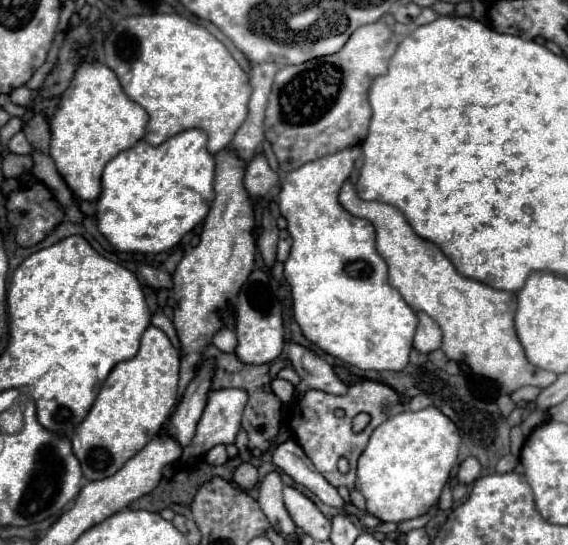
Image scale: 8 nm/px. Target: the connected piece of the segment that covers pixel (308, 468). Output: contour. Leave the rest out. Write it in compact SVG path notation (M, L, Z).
M287 440L283 444L279 444L273 452L271 452L271 462L285 474L289 474L297 484L309 488L317 498L321 498L325 504L335 506L335 508L345 508L347 512L355 514L361 518L365 528L375 528L379 524L379 520L371 514L359 514L359 510L355 510L353 504L345 504L341 500L341 496L337 494L337 488L333 488L327 480L323 480L323 476L315 470L313 462L305 456L305 452L301 450L301 446L295 440Z

